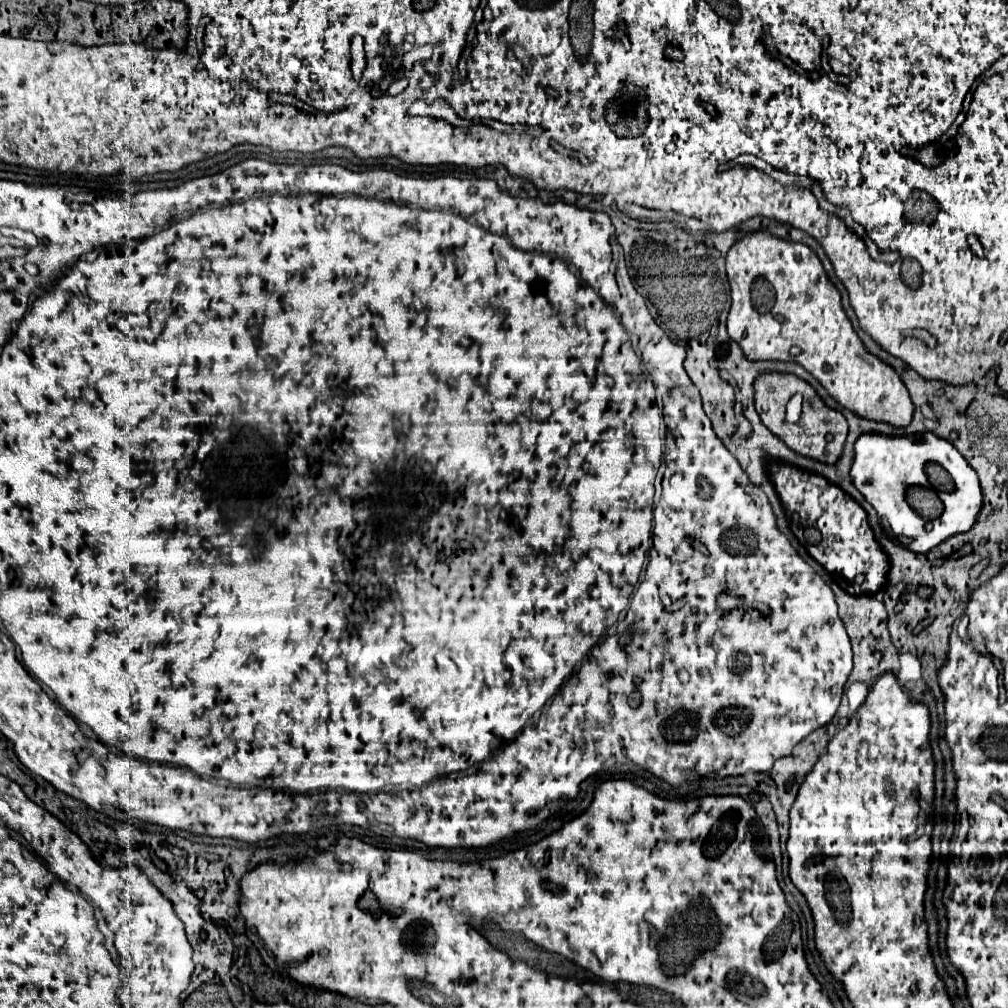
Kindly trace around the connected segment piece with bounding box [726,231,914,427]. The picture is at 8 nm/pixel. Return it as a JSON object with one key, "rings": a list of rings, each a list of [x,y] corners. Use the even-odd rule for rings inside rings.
{"rings":[[[764,231],[750,233],[744,239],[736,241],[726,255],[726,273],[730,281],[732,305],[728,311],[728,335],[740,345],[748,361],[792,361],[790,347],[800,347],[800,355],[794,357],[808,373],[812,373],[820,385],[836,399],[844,409],[852,411],[858,417],[870,421],[882,421],[892,427],[906,427],[912,421],[914,405],[906,387],[902,385],[898,373],[890,369],[884,361],[870,355],[852,329],[850,319],[842,311],[840,293],[826,277],[826,271],[816,257],[816,253],[802,245],[784,239],[776,239]]]}

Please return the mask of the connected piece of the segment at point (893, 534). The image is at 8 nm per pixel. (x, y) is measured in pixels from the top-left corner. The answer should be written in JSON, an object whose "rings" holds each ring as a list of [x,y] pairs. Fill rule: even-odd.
{"rings":[[[872,433],[860,435],[854,445],[854,465],[852,465],[852,481],[856,489],[864,495],[864,499],[876,509],[878,519],[886,531],[886,535],[894,543],[906,545],[914,553],[928,553],[942,541],[970,531],[976,523],[976,517],[982,509],[982,489],[976,471],[966,463],[966,459],[948,443],[946,439],[934,437],[934,433],[922,433],[922,437],[876,437]],[[926,463],[942,465],[954,479],[956,491],[942,493],[942,503],[946,505],[940,519],[932,521],[932,531],[924,531],[926,521],[918,517],[906,501],[908,487],[928,487],[932,489],[928,475],[924,471]],[[866,481],[872,481],[870,485]]]}

